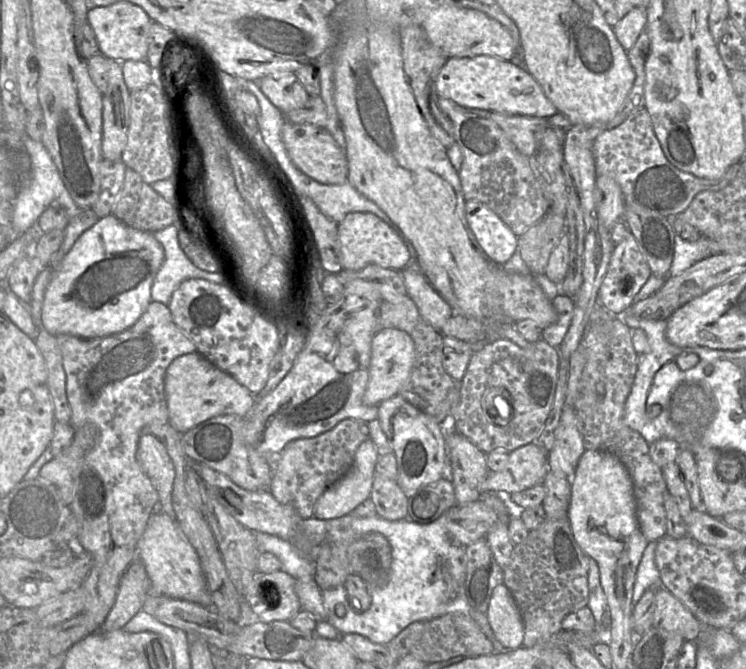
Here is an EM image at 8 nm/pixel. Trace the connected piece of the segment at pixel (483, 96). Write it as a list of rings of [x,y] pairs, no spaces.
[[[492,56],[449,58],[437,74],[434,90],[437,97],[452,100],[465,108],[546,119],[558,113],[542,87],[523,66]]]

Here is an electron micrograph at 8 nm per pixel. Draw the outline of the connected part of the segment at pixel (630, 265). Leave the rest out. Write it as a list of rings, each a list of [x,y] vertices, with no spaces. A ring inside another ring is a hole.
[[[627,227],[624,240],[613,249],[598,301],[611,312],[621,314],[630,308],[651,276],[651,269]]]

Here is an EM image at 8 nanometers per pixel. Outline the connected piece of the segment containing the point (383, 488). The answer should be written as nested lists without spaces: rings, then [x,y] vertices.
[[[375,474],[370,498],[375,505],[376,515],[397,521],[406,518],[408,498],[397,480]]]

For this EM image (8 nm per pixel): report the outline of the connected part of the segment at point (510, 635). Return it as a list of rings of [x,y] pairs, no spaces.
[[[504,584],[494,589],[486,618],[493,638],[504,648],[514,651],[523,646],[522,616],[513,596]]]

